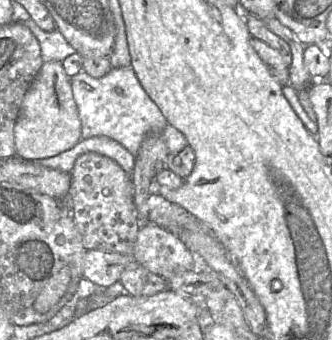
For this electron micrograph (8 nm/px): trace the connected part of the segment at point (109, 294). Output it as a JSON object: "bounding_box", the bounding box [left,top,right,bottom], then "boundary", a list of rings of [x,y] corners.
{"bounding_box":[74,277,125,315],"boundary":[[[83,277],[74,295],[76,315],[103,307],[123,293],[125,293],[124,288],[119,282],[109,287],[100,287]]]}

